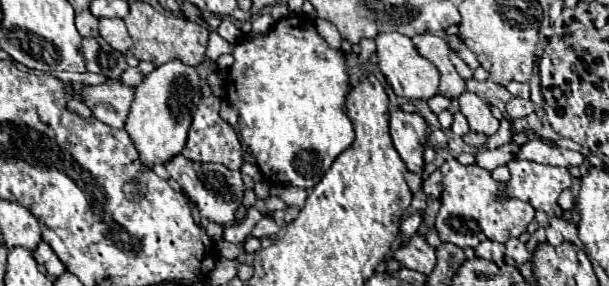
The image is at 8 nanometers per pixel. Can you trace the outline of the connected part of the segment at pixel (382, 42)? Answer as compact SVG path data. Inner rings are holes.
M380 33L374 37L376 41L376 53L378 53L378 67L382 75L386 77L386 83L392 87L392 91L406 99L430 99L438 93L438 71L436 67L420 57L414 43L400 35L400 33Z

